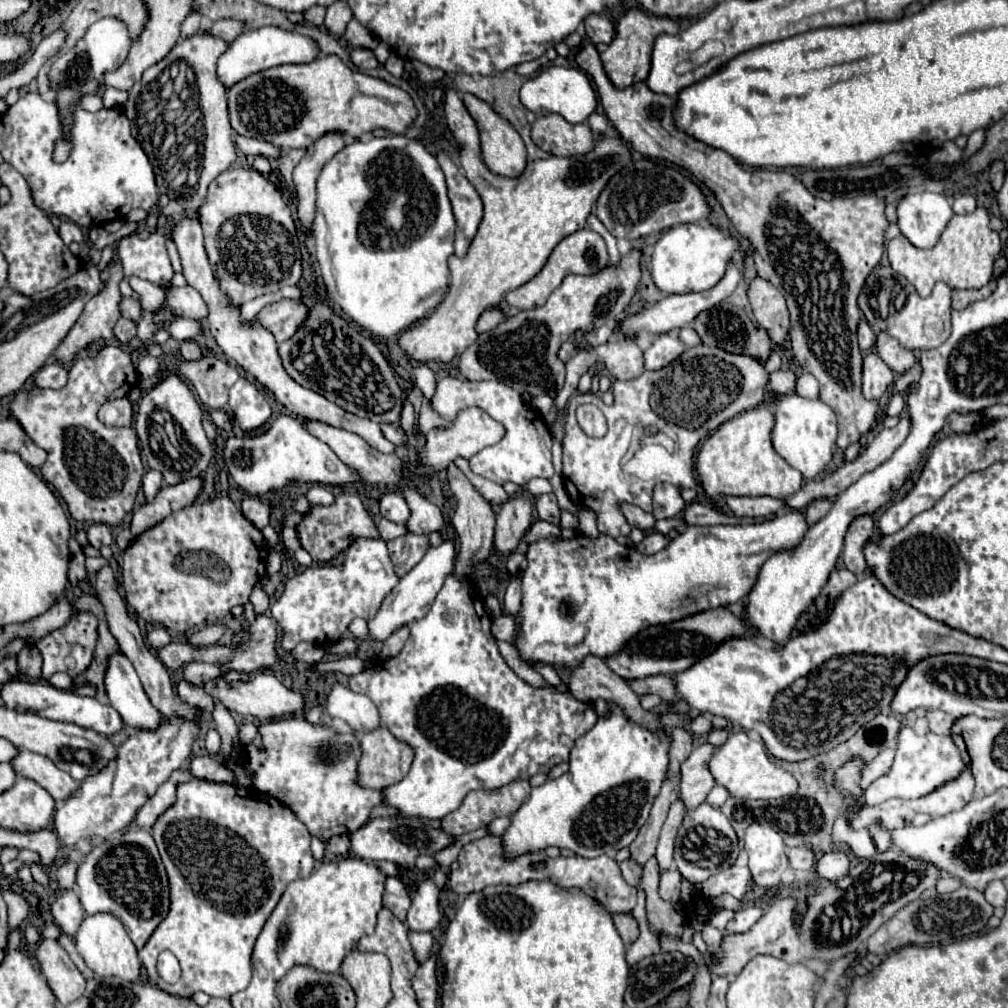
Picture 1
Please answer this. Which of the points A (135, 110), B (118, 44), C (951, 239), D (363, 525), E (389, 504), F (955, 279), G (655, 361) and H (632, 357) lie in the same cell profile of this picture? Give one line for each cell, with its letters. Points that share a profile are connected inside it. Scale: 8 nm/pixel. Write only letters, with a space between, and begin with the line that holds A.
A
B
C F
D
E
G
H

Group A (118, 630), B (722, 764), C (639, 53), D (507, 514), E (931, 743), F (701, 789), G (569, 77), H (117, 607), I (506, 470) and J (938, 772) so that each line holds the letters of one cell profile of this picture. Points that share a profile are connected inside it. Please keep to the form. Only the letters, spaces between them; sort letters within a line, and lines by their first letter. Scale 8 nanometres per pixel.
A H
B
C
D
E J
F
G
I

